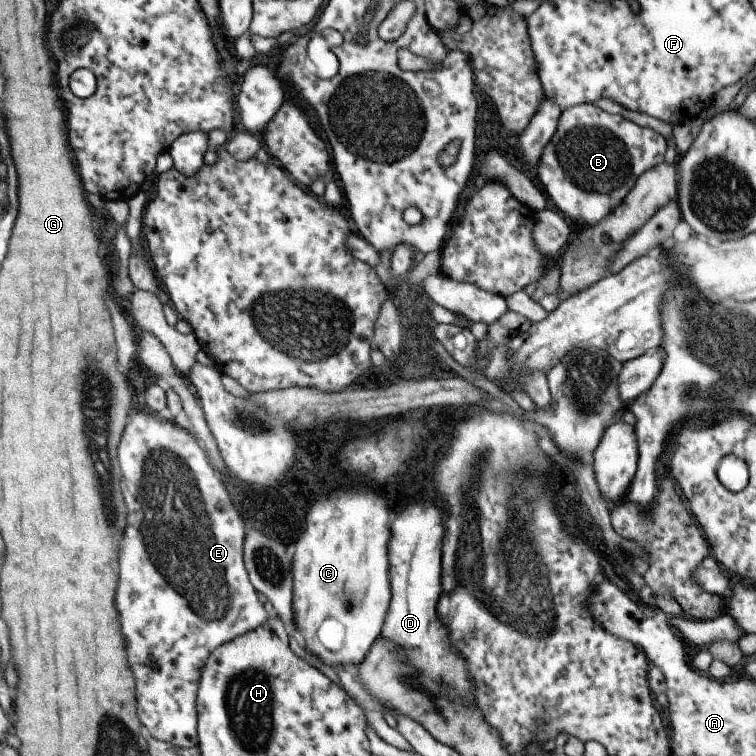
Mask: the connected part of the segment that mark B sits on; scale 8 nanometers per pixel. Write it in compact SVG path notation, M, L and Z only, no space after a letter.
M579 104L562 112L557 133L547 146L539 168L534 172L535 180L541 181L545 194L551 197L564 215L576 222L585 220L588 226L593 226L617 204L622 204L623 196L630 193L641 174L663 161L666 148L666 140L651 128L641 128L622 116L605 113L593 104Z

